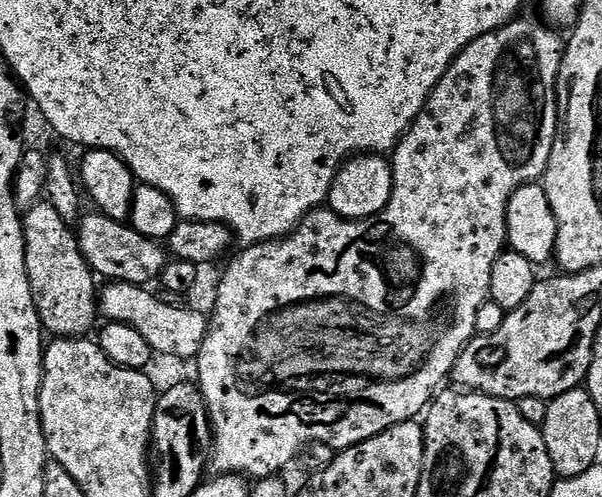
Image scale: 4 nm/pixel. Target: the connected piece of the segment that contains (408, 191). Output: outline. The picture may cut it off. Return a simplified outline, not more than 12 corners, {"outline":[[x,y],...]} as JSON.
{"outline":[[565,40],[445,70],[368,220],[253,244],[197,357],[209,468],[426,413],[547,169]]}

